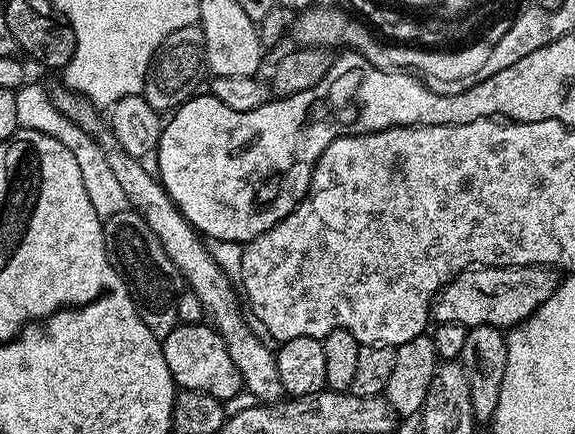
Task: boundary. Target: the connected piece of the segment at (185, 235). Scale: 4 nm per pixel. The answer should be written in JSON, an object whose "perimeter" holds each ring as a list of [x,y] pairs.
{"perimeter":[[[104,130],[100,140],[99,143],[103,147],[108,146],[104,152],[107,166],[113,171],[114,178],[118,178],[118,186],[122,186],[122,194],[128,200],[128,208],[137,212],[142,218],[142,222],[146,222],[146,226],[150,226],[150,230],[154,230],[154,238],[158,238],[158,242],[162,242],[162,250],[166,250],[170,262],[174,262],[174,266],[178,266],[181,281],[186,285],[187,291],[198,294],[198,302],[202,302],[205,317],[222,338],[222,342],[226,342],[226,350],[230,350],[230,358],[234,358],[234,366],[238,366],[238,374],[244,380],[246,392],[257,396],[260,399],[257,401],[260,402],[279,401],[285,395],[285,391],[278,378],[276,353],[271,347],[268,349],[256,337],[257,329],[250,323],[247,315],[244,317],[240,313],[242,300],[238,295],[237,285],[218,266],[218,262],[214,262],[208,244],[192,227],[192,223],[176,209],[175,202],[160,185],[159,179],[150,170],[150,173],[146,170],[143,165],[145,163],[139,157],[122,151],[117,146],[111,131]]]}

